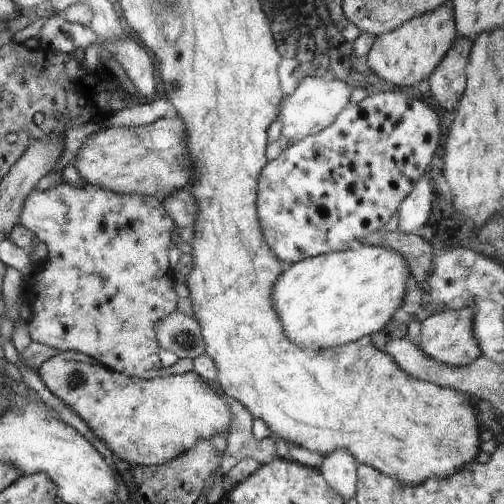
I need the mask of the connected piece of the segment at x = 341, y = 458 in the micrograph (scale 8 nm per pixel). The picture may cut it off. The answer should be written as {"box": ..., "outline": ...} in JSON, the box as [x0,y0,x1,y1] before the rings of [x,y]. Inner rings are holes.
{"box":[319,450,358,501],"outline":[[[335,450],[325,456],[319,471],[327,479],[328,486],[349,501],[356,496],[358,465],[348,450]]]}

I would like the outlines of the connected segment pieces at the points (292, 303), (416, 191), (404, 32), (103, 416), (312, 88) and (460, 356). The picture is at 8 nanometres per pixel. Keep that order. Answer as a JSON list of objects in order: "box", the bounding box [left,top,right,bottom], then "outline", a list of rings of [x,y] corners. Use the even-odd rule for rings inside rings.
[{"box":[272,245,410,348],"outline":[[[356,245],[344,251],[331,252],[328,254],[306,258],[292,265],[287,265],[282,274],[282,278],[278,278],[280,282],[276,282],[276,290],[272,290],[272,302],[276,302],[276,314],[280,314],[280,322],[284,322],[284,330],[288,330],[288,338],[292,338],[292,342],[296,342],[296,346],[316,346],[316,348],[334,348],[334,346],[342,346],[346,342],[354,342],[362,336],[369,337],[372,332],[382,330],[392,318],[392,314],[400,308],[402,298],[406,294],[406,284],[410,276],[410,266],[406,262],[406,258],[400,252],[392,252],[390,248],[384,248],[376,245]]]},{"box":[399,174,435,234],"outline":[[[424,174],[424,178],[415,185],[410,196],[400,205],[399,230],[406,234],[417,234],[418,228],[422,228],[428,222],[435,199],[433,188],[429,175]]]},{"box":[367,6,456,89],"outline":[[[444,6],[444,10],[436,10],[436,14],[426,14],[416,18],[416,22],[408,22],[408,26],[400,26],[400,30],[392,30],[390,34],[382,34],[374,38],[374,44],[367,54],[367,65],[378,78],[382,78],[390,84],[400,89],[416,87],[417,84],[428,79],[434,68],[440,64],[440,60],[444,58],[444,54],[448,52],[448,48],[452,46],[456,38],[456,30],[454,30],[454,18],[452,18],[452,10],[448,6]]]},{"box":[39,351,230,467],"outline":[[[59,351],[39,367],[46,388],[68,404],[102,442],[108,442],[114,458],[124,467],[170,462],[202,438],[210,440],[230,426],[224,396],[208,388],[194,371],[154,379],[131,378],[76,351]]]},{"box":[280,77,350,141],"outline":[[[306,77],[300,86],[294,90],[294,94],[284,95],[280,104],[280,122],[282,122],[281,134],[290,140],[303,141],[304,138],[318,134],[330,126],[339,116],[340,110],[348,104],[350,90],[344,82],[332,79],[326,81],[322,77]],[[310,134],[310,136],[308,136]]]},{"box":[417,308,482,366],"outline":[[[472,308],[445,309],[433,313],[421,323],[420,345],[417,346],[430,358],[450,366],[466,366],[482,356],[482,348],[475,338],[475,311]]]}]

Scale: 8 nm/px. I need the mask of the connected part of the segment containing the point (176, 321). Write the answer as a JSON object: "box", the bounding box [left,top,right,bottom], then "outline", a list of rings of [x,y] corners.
{"box":[156,314,206,359],"outline":[[[168,314],[168,318],[156,325],[156,334],[160,348],[174,352],[178,358],[194,359],[206,350],[200,324],[185,314]]]}

